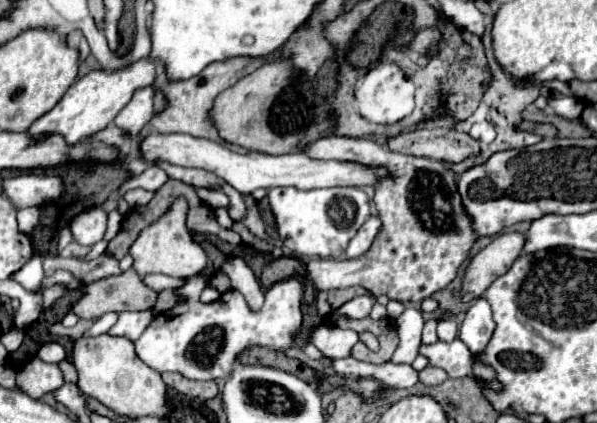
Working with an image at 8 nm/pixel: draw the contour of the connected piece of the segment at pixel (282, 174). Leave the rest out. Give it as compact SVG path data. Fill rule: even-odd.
M159 135L147 137L141 143L141 151L147 161L163 159L171 165L181 167L199 167L205 171L213 171L229 185L233 185L241 193L253 193L255 189L273 189L273 187L295 187L295 189L317 189L317 187L337 187L337 185L373 185L377 177L385 175L383 167L363 167L357 163L341 163L341 161L321 161L311 159L305 153L295 155L267 155L267 153L235 153L217 141L207 141L203 137L191 135Z

